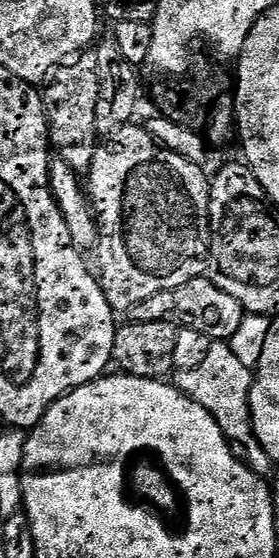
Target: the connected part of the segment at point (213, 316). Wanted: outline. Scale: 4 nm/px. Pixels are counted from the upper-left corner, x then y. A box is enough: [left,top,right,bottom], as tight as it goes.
[128,276,244,343]

